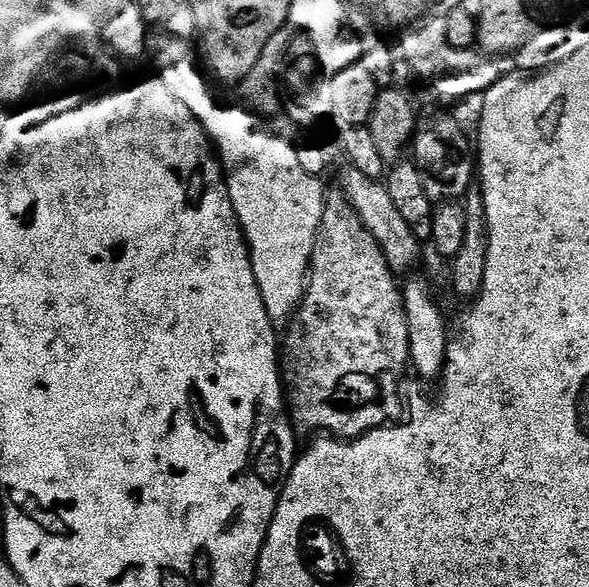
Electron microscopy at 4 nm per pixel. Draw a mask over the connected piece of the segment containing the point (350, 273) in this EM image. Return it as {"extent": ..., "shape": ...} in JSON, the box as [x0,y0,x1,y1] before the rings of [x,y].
{"extent":[280,191,410,439],"shape":[[[334,191],[327,196],[326,207],[322,211],[322,228],[320,240],[315,244],[314,254],[310,260],[308,273],[308,284],[306,292],[302,294],[302,303],[298,306],[293,317],[285,326],[286,338],[283,336],[280,341],[280,372],[284,386],[284,400],[288,406],[288,412],[293,424],[299,430],[302,429],[327,429],[327,434],[338,439],[357,439],[372,429],[380,429],[397,422],[404,413],[404,397],[398,394],[398,388],[402,385],[402,376],[410,365],[410,348],[408,347],[408,319],[404,315],[404,303],[402,302],[402,291],[399,282],[394,282],[396,275],[388,267],[380,247],[376,247],[376,239],[368,235],[364,223],[352,211],[341,192]]]}

